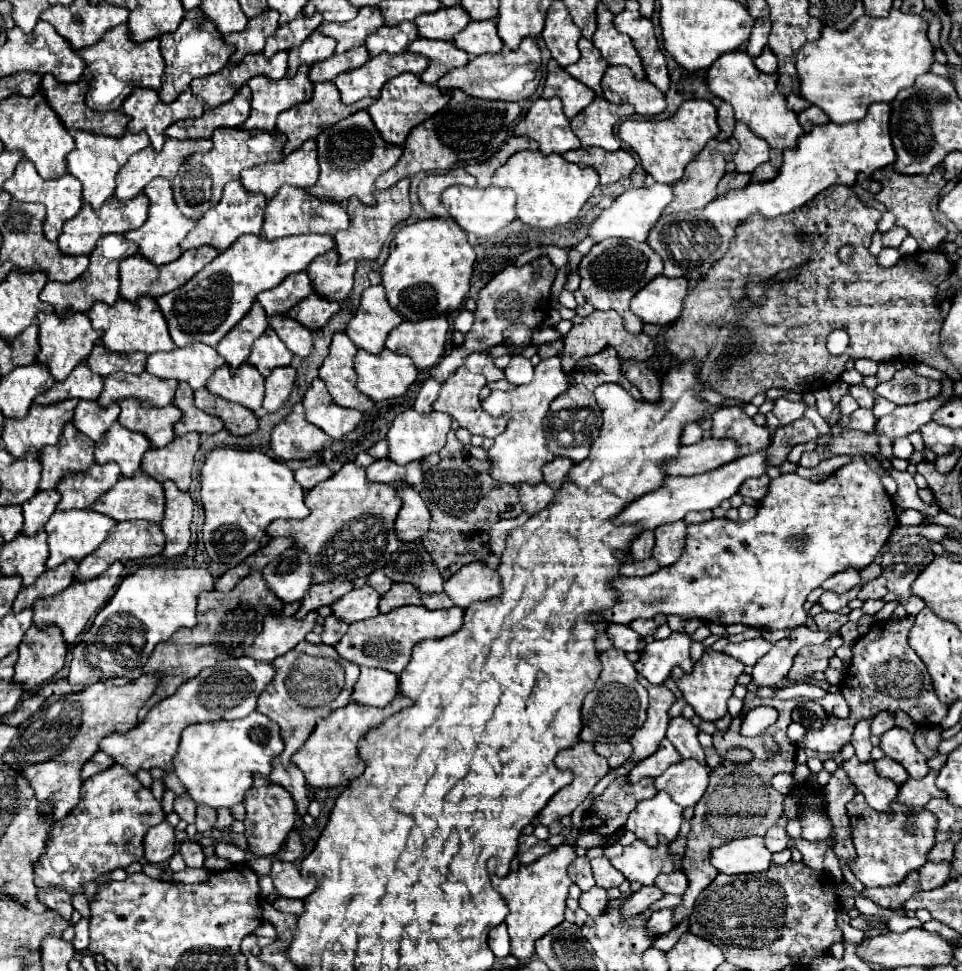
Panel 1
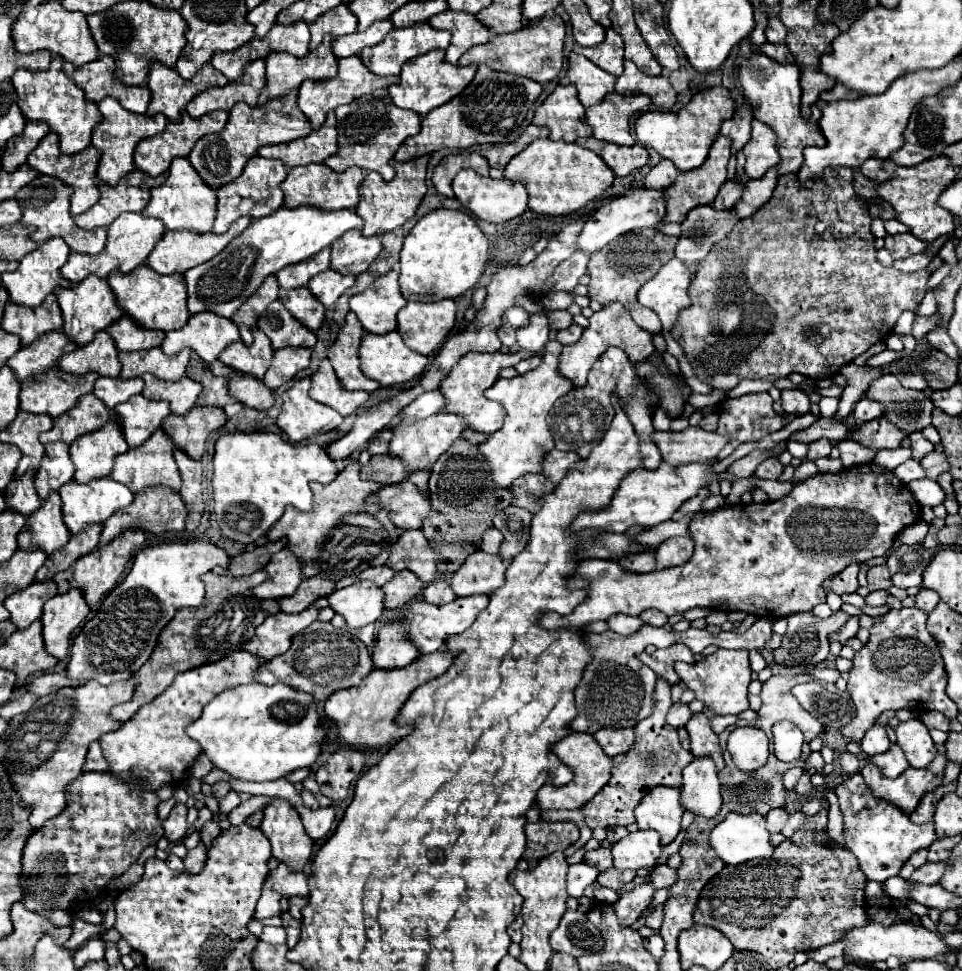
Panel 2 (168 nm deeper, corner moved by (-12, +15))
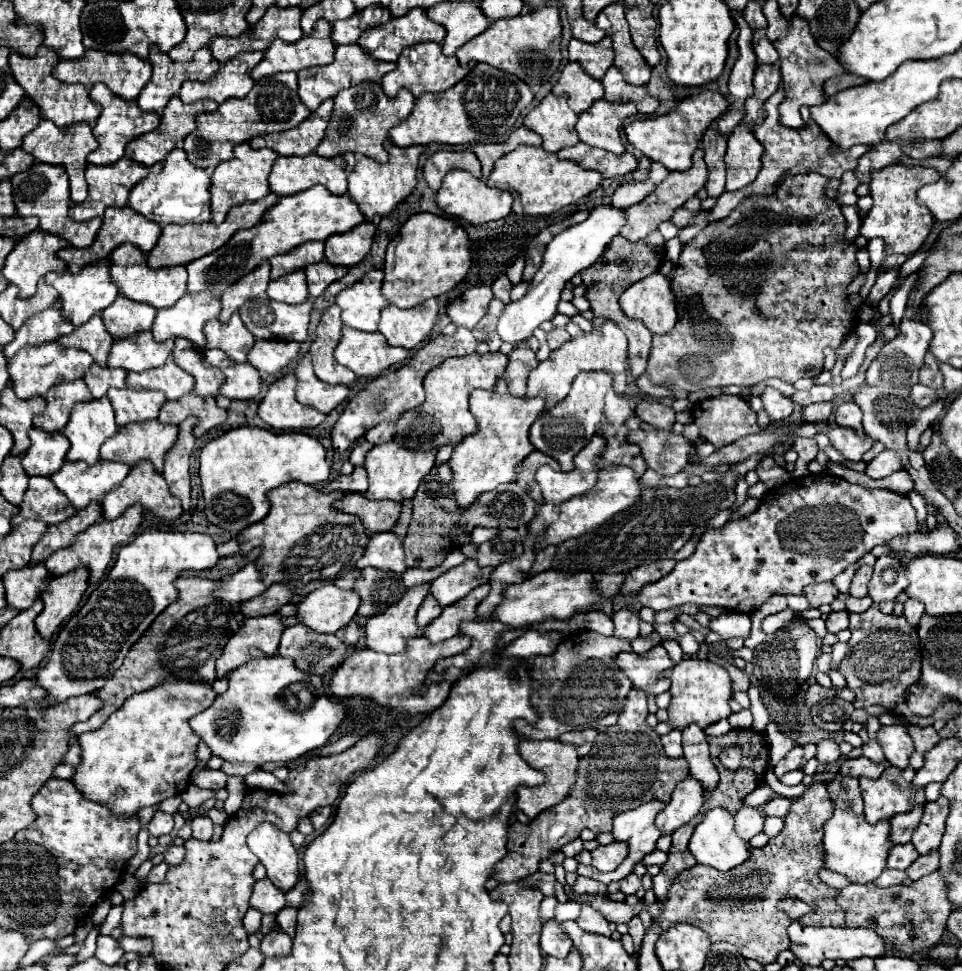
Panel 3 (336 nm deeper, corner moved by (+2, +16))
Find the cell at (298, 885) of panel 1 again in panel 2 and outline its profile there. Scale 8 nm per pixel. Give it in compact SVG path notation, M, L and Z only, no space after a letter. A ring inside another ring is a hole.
M278 865L278 869L270 871L264 883L268 889L274 889L282 897L308 897L308 879L304 873L292 873L286 865Z

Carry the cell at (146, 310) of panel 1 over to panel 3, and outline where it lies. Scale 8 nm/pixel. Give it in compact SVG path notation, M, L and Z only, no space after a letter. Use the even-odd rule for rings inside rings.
M122 244L120 248L116 248L108 256L108 262L110 262L112 284L116 284L118 292L128 300L144 302L144 304L154 306L156 310L162 310L162 308L172 308L178 302L178 298L186 294L186 268L184 266L152 270L146 264L146 256L134 244Z

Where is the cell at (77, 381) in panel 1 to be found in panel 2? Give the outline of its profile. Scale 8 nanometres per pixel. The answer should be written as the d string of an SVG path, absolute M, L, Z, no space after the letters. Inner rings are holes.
M98 331L94 341L66 353L60 361L60 369L72 375L96 371L100 375L118 377L122 367L118 361L118 349L114 345L114 339L106 331Z

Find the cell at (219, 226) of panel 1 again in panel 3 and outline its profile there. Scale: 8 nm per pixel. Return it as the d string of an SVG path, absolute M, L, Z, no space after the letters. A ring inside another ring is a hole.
M240 144L234 148L232 162L228 160L228 162L216 166L216 170L212 174L212 184L210 184L212 224L222 224L226 214L230 212L230 208L240 206L244 202L258 202L270 194L268 192L268 174L270 174L270 168L276 158L278 158L278 154L272 152L270 148L254 150L248 144Z

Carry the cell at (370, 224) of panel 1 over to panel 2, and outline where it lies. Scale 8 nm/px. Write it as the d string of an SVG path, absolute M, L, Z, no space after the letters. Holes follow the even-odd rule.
M422 155L414 161L406 161L406 163L398 163L394 161L394 169L396 175L392 181L384 181L382 175L368 171L362 185L360 185L360 203L356 207L356 213L364 219L364 229L362 233L366 237L378 235L378 233L386 233L386 231L394 231L396 227L400 227L406 219L414 217L422 197L426 195L426 165L428 165L430 155Z

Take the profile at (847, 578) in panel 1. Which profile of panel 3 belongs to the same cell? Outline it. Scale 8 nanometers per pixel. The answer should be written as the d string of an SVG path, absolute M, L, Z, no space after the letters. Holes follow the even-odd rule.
M832 582L808 584L808 588L804 588L804 594L806 594L808 602L812 604L812 608L818 608L818 606L822 606L822 604L830 604L832 600L836 600L838 588L836 588Z

